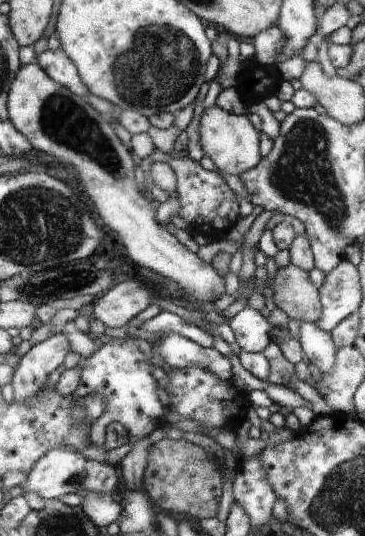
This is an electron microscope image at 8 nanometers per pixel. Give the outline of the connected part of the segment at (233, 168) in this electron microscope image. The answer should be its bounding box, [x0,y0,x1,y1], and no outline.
[199,104,262,175]

